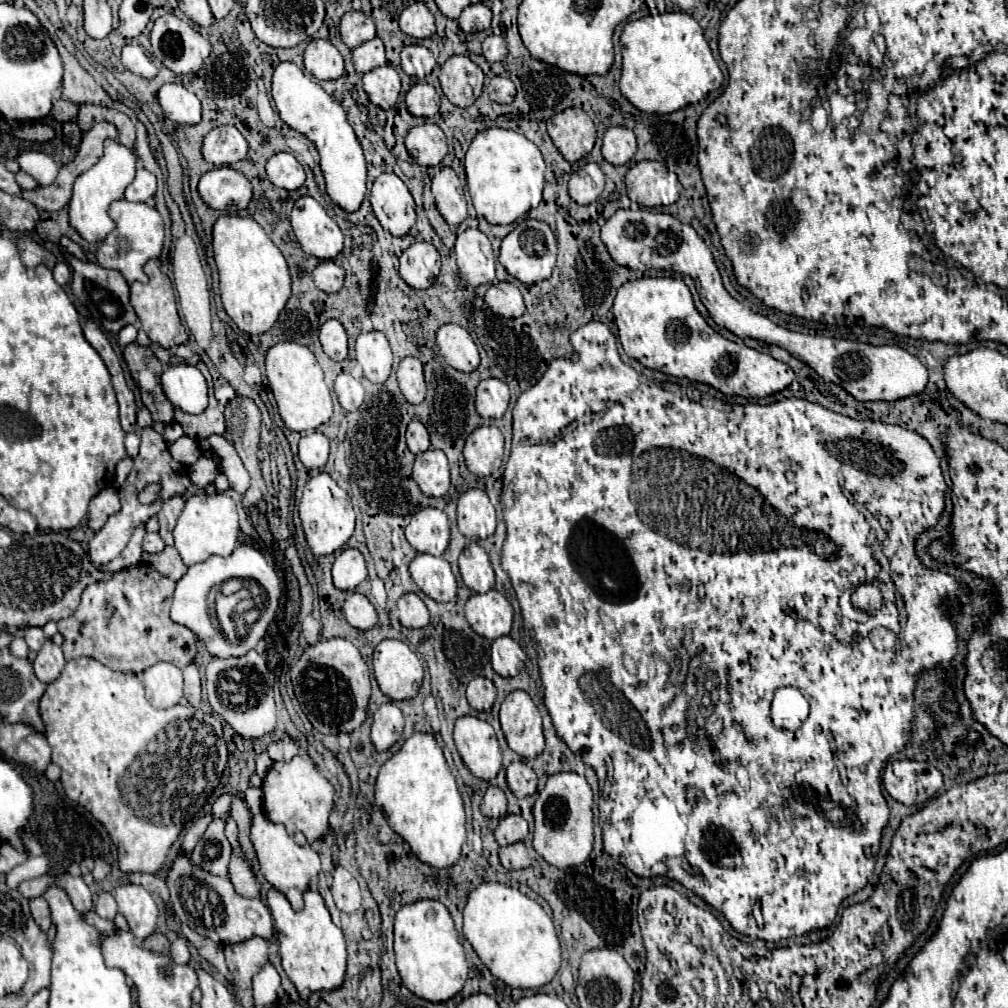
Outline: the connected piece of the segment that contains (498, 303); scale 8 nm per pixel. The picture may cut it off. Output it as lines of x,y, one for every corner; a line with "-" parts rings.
498,282
492,284
484,296
486,304
494,314
500,314
504,318
518,318
524,314
524,300
520,290
510,282

